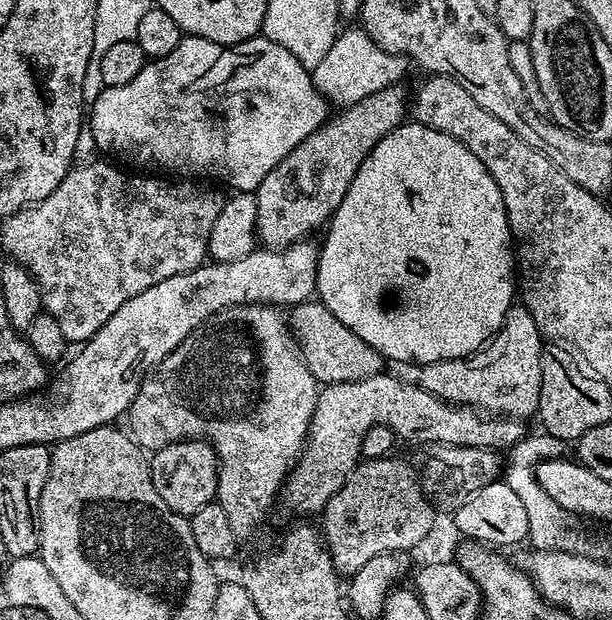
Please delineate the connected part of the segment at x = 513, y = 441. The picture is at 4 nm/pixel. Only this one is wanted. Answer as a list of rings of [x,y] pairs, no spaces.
[[[389,372],[364,380],[331,382],[318,391],[316,412],[312,412],[310,431],[302,457],[294,463],[280,491],[280,502],[294,514],[317,515],[348,480],[362,458],[364,432],[373,426],[392,426],[399,439],[430,442],[434,446],[471,446],[505,451],[518,445],[528,430],[516,418],[491,416],[469,406],[453,406],[440,400],[413,381],[402,383]]]

